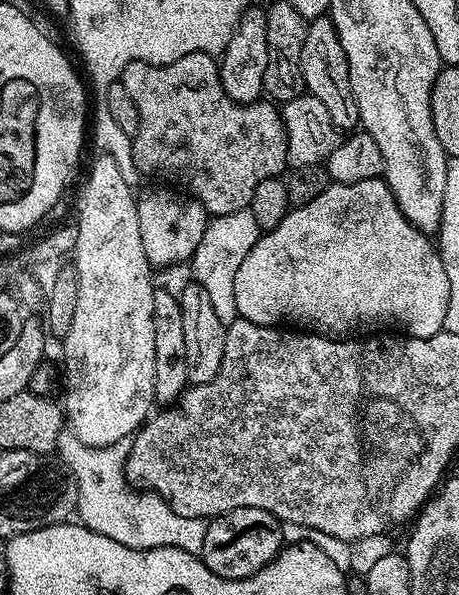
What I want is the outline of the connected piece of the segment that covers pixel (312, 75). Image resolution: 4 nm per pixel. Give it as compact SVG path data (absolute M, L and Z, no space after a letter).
M330 18L313 19L308 22L305 45L301 45L301 73L306 94L317 97L321 105L340 132L351 133L360 126L357 101L351 96L349 85L349 65L345 61L345 49L337 37L337 29Z

